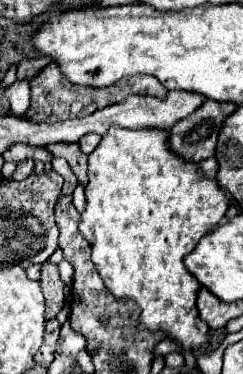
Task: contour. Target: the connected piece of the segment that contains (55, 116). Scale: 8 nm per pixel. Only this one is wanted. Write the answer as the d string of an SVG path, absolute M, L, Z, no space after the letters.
M55 63L45 65L33 79L29 79L29 87L31 87L31 107L25 113L25 117L35 123L57 123L57 121L65 121L65 119L73 119L73 117L85 117L85 115L91 115L111 103L121 103L129 95L149 95L149 97L157 97L157 99L165 99L165 95L167 95L167 89L155 77L149 77L149 75L125 77L125 79L121 79L109 87L101 87L101 89L75 87L61 75L61 71L57 69Z

